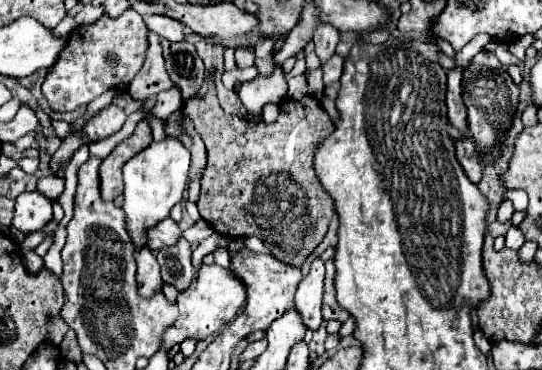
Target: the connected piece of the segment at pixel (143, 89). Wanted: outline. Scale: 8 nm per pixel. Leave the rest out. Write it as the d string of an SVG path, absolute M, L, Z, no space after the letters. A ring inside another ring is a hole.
M149 33L147 63L143 65L143 69L135 75L135 79L129 85L129 95L135 101L145 101L149 95L155 95L155 93L161 93L161 91L167 91L173 87L173 83L165 71L159 41L161 39L157 35Z

